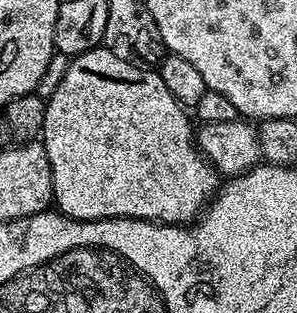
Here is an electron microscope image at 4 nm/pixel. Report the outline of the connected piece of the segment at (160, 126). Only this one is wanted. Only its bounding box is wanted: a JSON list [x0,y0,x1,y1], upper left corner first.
[40,45,220,225]

